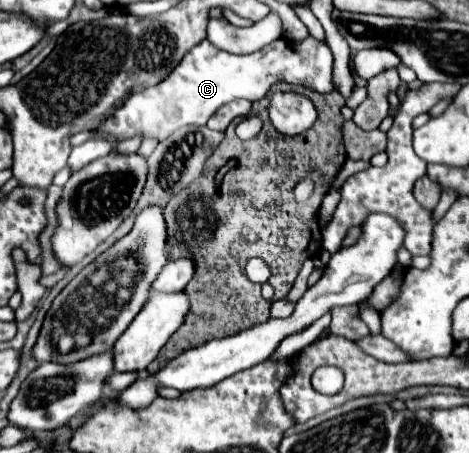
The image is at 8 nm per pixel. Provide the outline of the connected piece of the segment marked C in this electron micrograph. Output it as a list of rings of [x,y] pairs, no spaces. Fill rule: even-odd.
[[[308,37],[300,43],[278,39],[266,45],[264,49],[248,55],[218,51],[214,49],[214,45],[210,45],[210,41],[202,41],[180,61],[180,65],[162,83],[148,87],[144,91],[132,93],[122,103],[122,107],[118,107],[108,119],[102,121],[102,125],[94,129],[100,135],[98,139],[90,139],[72,149],[68,165],[74,171],[78,171],[90,161],[112,153],[116,143],[132,139],[136,135],[140,135],[142,139],[166,141],[180,127],[186,127],[186,125],[202,127],[222,105],[234,99],[258,101],[266,95],[266,91],[274,83],[302,85],[322,95],[332,93],[336,91],[332,71],[334,71],[334,55],[330,47],[322,41],[316,41],[314,37]],[[102,135],[116,137],[116,141],[114,143],[106,141],[106,137]]]

